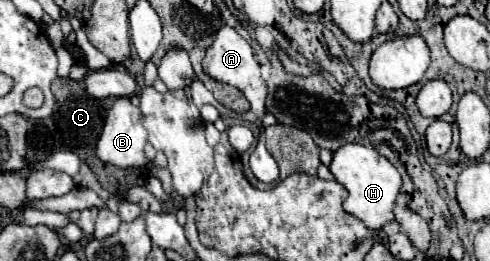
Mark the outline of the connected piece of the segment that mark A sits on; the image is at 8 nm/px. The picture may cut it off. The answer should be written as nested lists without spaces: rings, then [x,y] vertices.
[[[224,24],[224,26],[218,30],[212,48],[206,50],[206,56],[204,56],[204,60],[202,60],[202,68],[204,68],[204,72],[206,72],[210,78],[214,78],[214,80],[218,80],[218,82],[224,82],[224,84],[228,84],[228,86],[238,88],[238,90],[246,96],[246,100],[250,102],[250,110],[244,112],[244,114],[236,114],[236,112],[224,108],[214,96],[210,96],[210,90],[206,90],[206,86],[204,86],[202,82],[192,82],[192,84],[186,88],[186,92],[188,92],[190,98],[192,98],[192,102],[194,102],[198,108],[200,108],[202,104],[212,104],[212,106],[218,108],[220,116],[232,116],[232,118],[248,120],[248,122],[254,122],[254,124],[258,124],[258,126],[262,128],[262,118],[264,118],[264,114],[266,114],[266,108],[264,108],[266,82],[264,82],[264,78],[262,78],[262,74],[260,74],[260,64],[254,60],[254,50],[252,50],[252,46],[250,46],[232,26],[226,26],[226,24]]]

